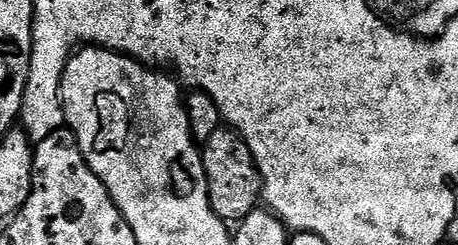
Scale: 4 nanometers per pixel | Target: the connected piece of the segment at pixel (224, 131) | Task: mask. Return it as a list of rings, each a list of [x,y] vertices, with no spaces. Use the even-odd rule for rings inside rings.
[[[221,125],[217,133],[213,133],[213,137],[209,137],[209,141],[202,144],[201,154],[213,213],[217,213],[217,217],[221,217],[228,224],[238,224],[239,220],[260,206],[263,194],[263,178],[249,145],[230,127]]]

